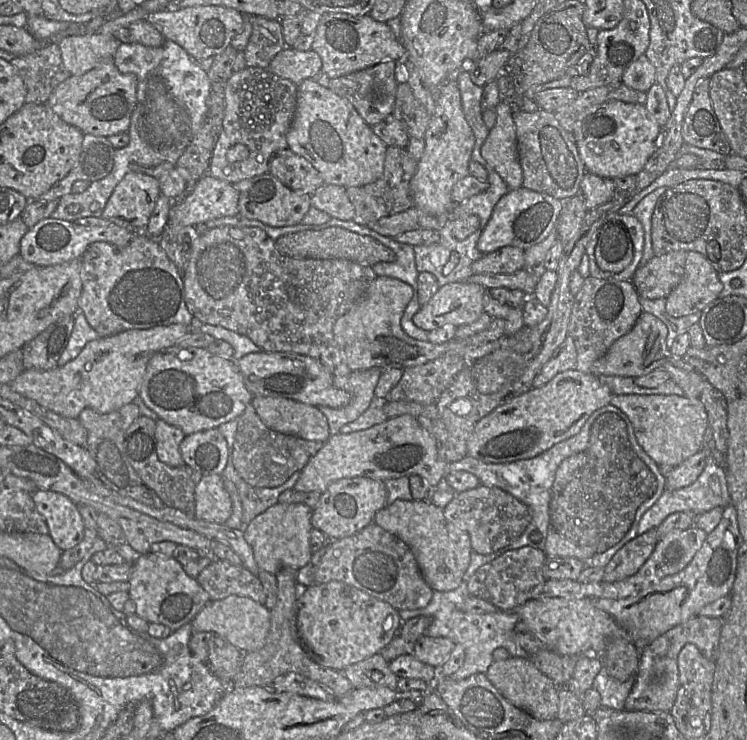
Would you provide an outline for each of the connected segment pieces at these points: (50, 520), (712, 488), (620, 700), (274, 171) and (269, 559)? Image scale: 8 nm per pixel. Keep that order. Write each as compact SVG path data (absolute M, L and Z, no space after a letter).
M39 489L32 494L32 499L45 519L49 536L61 551L82 541L85 526L78 506L72 500L61 493Z
M711 451L704 470L695 482L677 490L666 489L658 501L644 513L638 525L638 535L657 528L672 513L689 511L698 515L718 506L724 508L730 503L726 469L715 461Z
M602 667L593 680L592 687L600 694L602 706L622 710L625 709L625 701L631 691L633 683L634 678L619 681L611 677L606 669Z
M289 148L272 155L268 172L289 189L310 196L325 184L313 165Z
M277 503L257 515L243 527L243 535L251 546L255 561L260 570L276 575L284 568L299 570L309 563L312 557L310 550L310 532L312 509L305 504Z

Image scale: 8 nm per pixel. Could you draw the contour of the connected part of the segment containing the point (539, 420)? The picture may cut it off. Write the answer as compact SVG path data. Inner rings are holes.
M577 369L557 374L539 388L498 406L474 427L467 441L467 455L487 463L510 463L534 458L581 430L589 417L610 404L613 393L593 373Z

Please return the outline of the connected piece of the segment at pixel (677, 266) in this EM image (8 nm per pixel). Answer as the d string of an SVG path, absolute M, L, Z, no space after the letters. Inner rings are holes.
M690 251L655 255L645 265L639 266L632 283L640 297L650 300L666 298L684 276L687 252Z

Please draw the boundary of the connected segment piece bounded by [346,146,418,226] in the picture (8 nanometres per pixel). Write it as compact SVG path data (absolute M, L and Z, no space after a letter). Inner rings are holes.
M387 146L382 176L373 183L346 188L346 193L355 208L353 221L359 225L367 226L380 218L395 215L411 208L414 203L410 181L416 173L417 167L418 161L414 159L406 148Z

